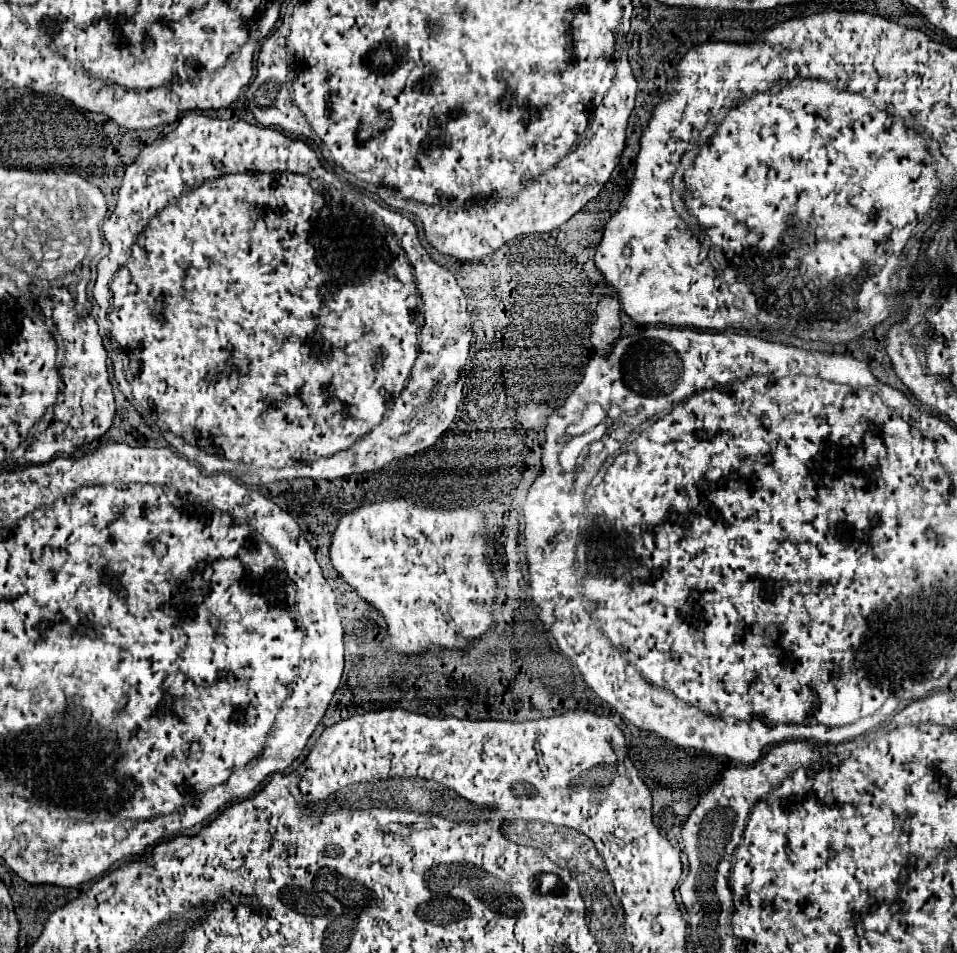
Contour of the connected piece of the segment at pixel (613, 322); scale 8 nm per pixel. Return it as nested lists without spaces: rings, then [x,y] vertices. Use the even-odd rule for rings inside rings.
[[[604,296],[596,310],[596,322],[592,326],[592,346],[598,352],[608,352],[620,338],[620,304],[614,296]]]

